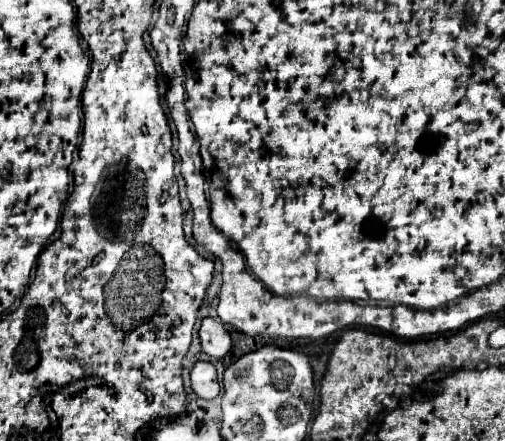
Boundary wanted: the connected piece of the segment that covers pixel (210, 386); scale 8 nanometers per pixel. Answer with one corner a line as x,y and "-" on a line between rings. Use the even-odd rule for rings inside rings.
196,362
194,368
190,370
190,378
192,378
192,390
200,398
212,400
218,396
220,392
218,376
216,376
216,368
210,362

